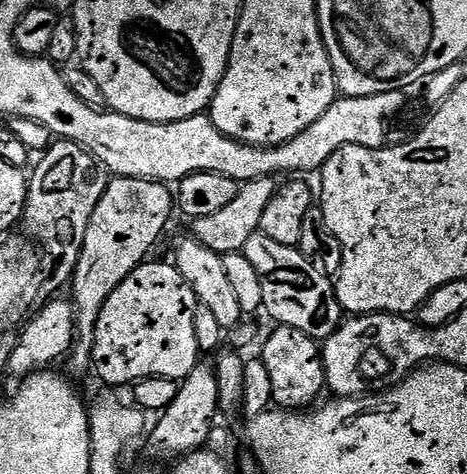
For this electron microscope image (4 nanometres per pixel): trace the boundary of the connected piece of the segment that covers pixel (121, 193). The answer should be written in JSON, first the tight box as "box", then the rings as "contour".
{"box":[69,177,177,370],"contour":[[[112,177],[105,188],[105,196],[97,200],[97,208],[93,208],[93,216],[89,220],[89,228],[85,228],[85,244],[81,248],[81,256],[77,260],[75,274],[69,283],[70,299],[75,307],[75,332],[77,341],[70,355],[69,363],[75,370],[83,370],[92,365],[91,349],[95,343],[95,329],[101,308],[105,308],[105,300],[113,296],[113,292],[134,272],[139,265],[148,261],[151,249],[159,242],[163,229],[171,222],[171,210],[176,209],[177,202],[173,190],[166,182],[154,182],[144,178]]]}

